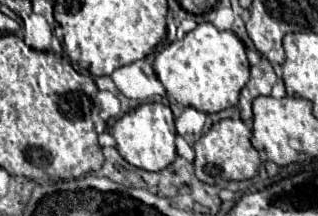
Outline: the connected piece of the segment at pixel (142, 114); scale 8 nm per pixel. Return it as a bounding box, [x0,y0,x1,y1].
[111,102,177,172]

